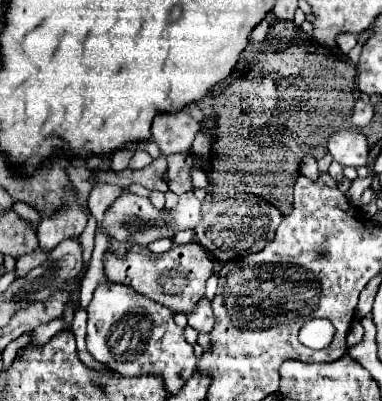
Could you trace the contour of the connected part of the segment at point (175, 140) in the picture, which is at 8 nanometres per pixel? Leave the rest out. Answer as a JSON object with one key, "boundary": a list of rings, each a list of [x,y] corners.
{"boundary":[[[183,110],[161,112],[155,116],[153,126],[151,126],[153,142],[159,146],[163,156],[189,152],[197,132],[199,132],[199,122],[195,122]]]}

